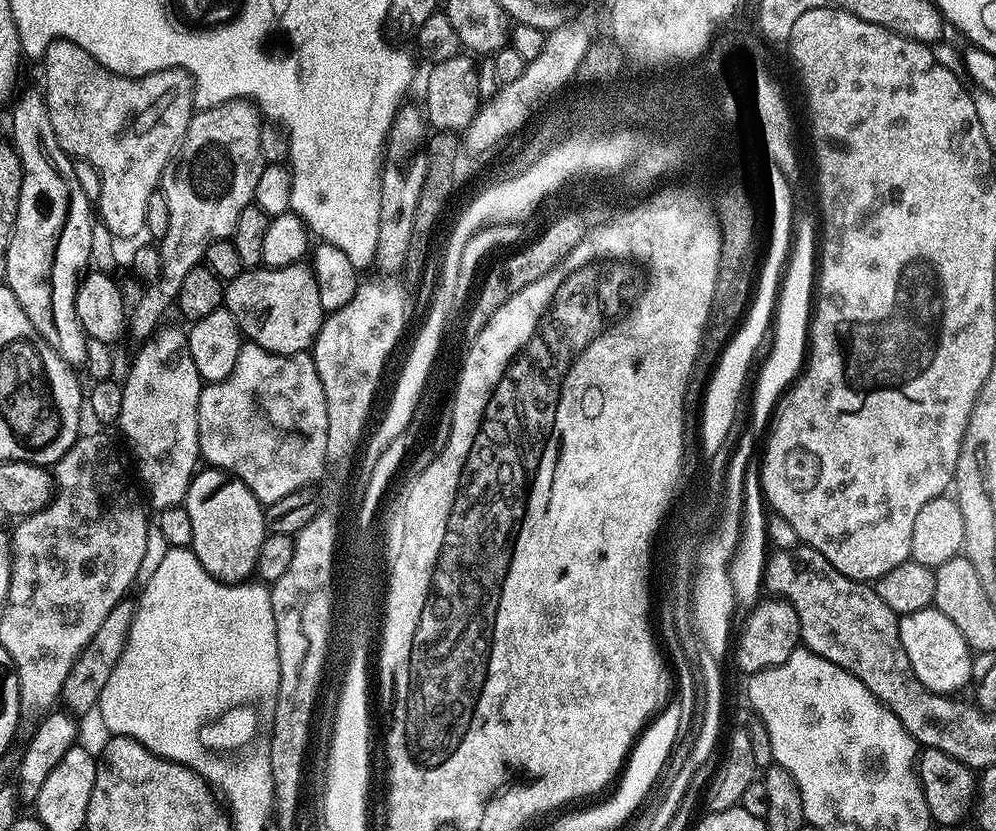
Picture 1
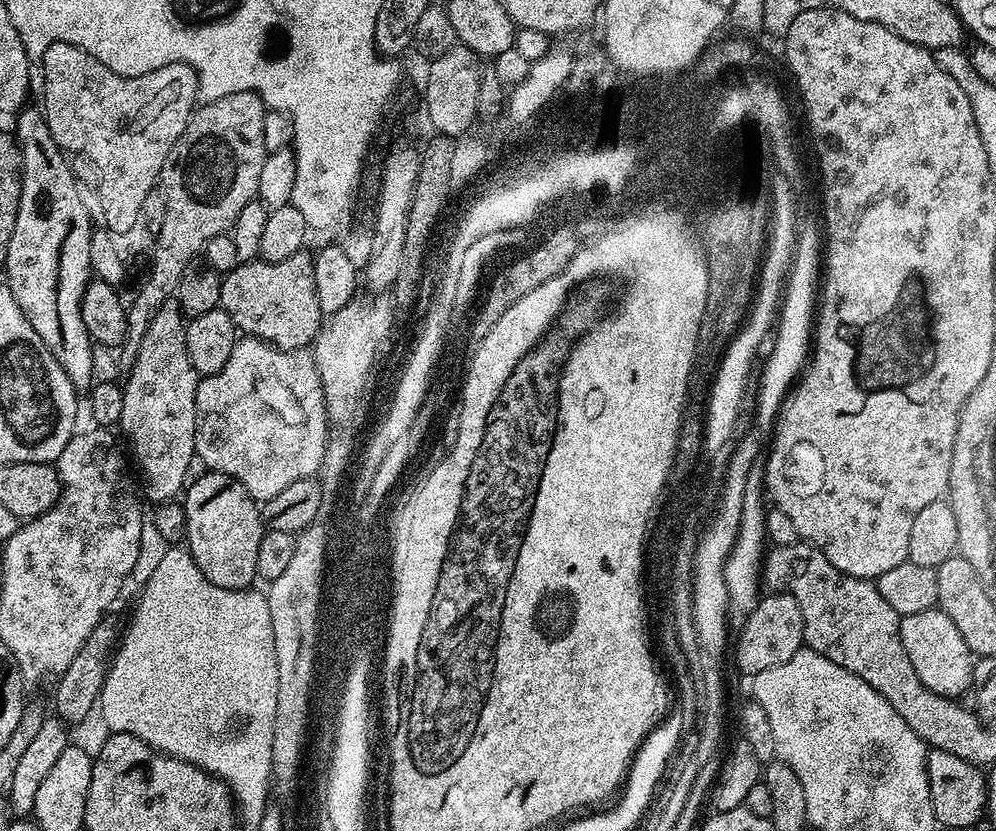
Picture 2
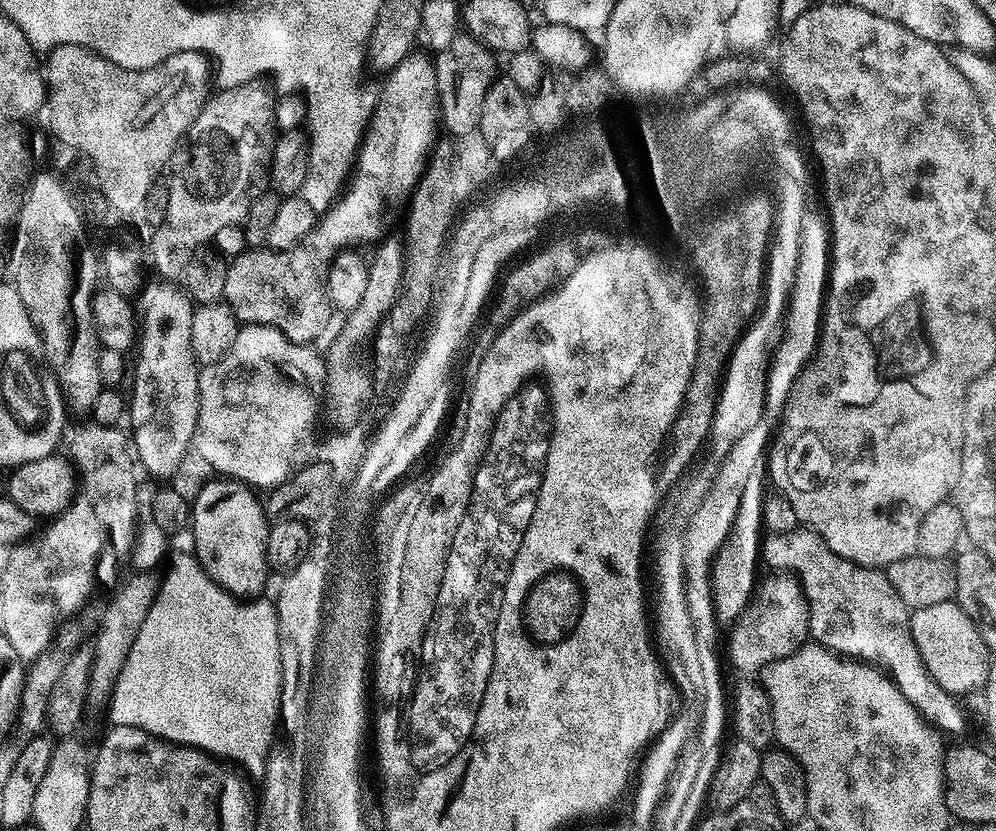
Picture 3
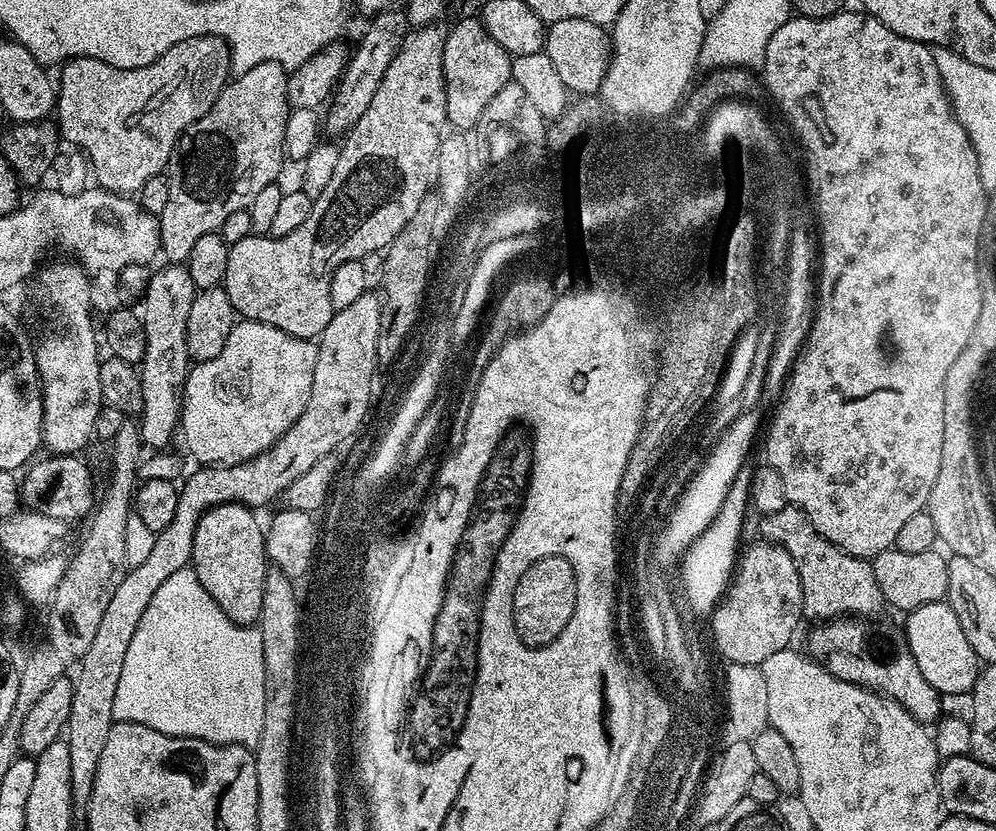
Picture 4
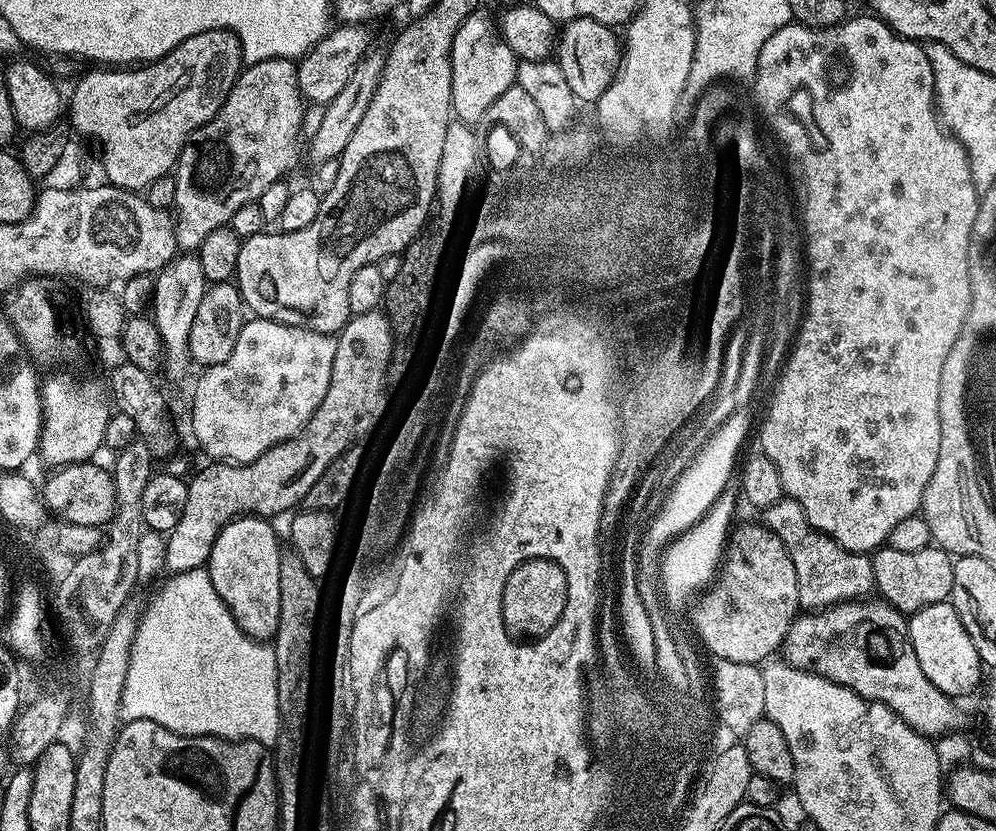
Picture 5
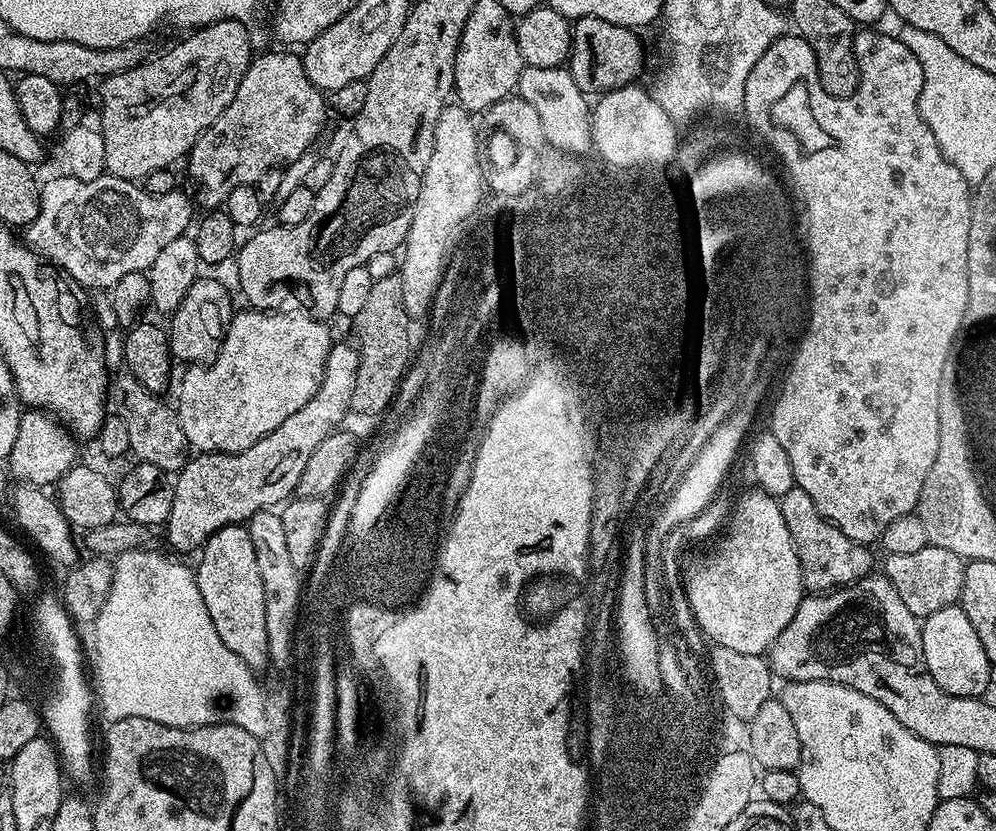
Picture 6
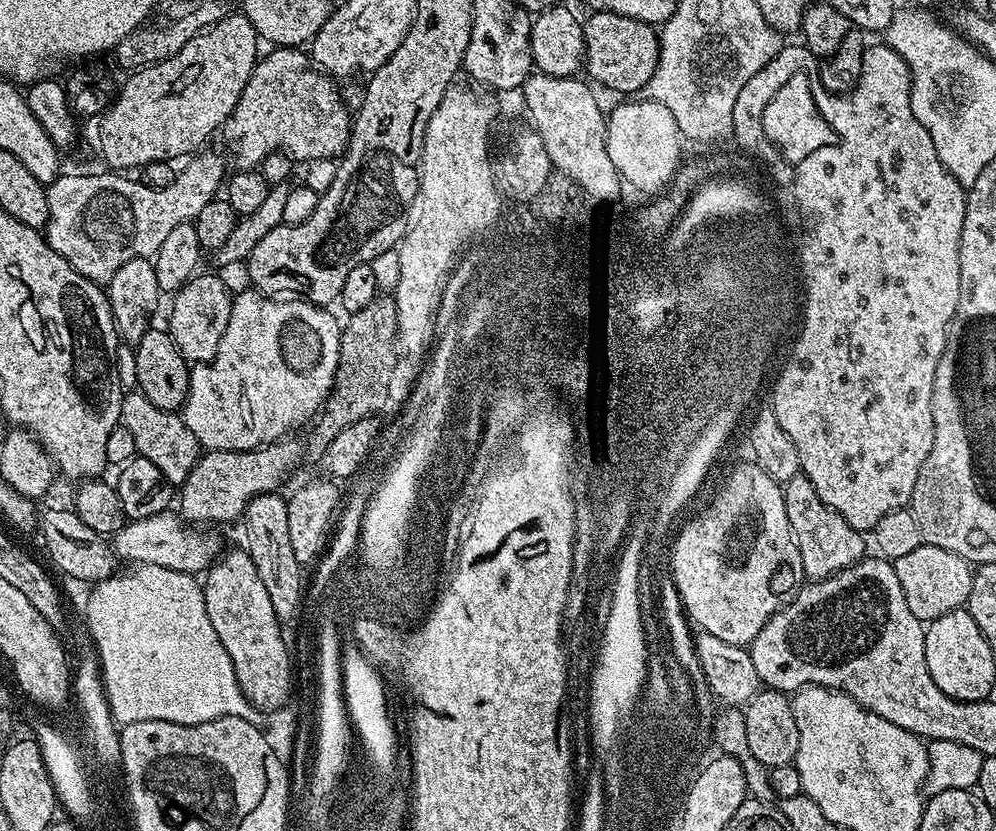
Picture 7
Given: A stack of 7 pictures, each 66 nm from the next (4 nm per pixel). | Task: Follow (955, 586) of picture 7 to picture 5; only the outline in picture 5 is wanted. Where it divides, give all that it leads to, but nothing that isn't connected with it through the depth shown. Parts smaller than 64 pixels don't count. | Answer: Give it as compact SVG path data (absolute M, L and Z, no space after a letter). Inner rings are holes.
M881 546L870 556L875 591L905 614L920 612L926 606L943 604L951 597L954 586L954 560L948 555L939 546L913 550L911 554L902 554L902 550Z

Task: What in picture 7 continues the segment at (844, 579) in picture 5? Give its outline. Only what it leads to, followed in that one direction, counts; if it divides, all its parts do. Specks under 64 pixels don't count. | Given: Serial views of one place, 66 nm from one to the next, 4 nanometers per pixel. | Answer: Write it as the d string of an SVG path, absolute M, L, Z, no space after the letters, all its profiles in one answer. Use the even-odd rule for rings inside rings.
M801 474L787 480L782 487L786 502L786 518L790 518L792 533L802 558L802 570L809 581L825 580L864 559L865 533L851 528L846 518L842 518L842 514L826 506L826 502L818 498L818 490L814 490L810 478Z

